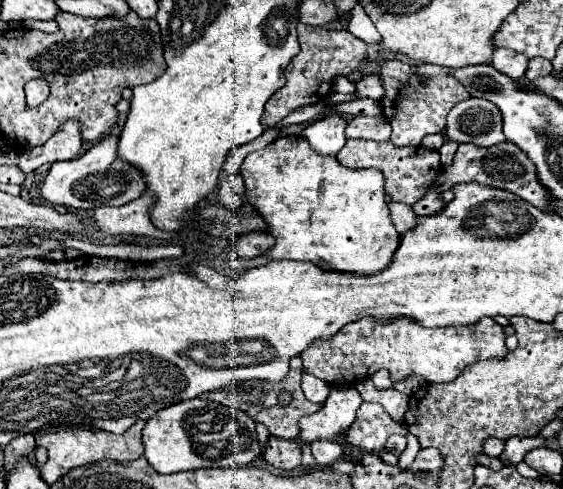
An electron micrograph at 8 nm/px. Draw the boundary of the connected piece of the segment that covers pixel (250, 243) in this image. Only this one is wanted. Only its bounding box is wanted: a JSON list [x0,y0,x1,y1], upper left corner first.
[235,231,273,259]

